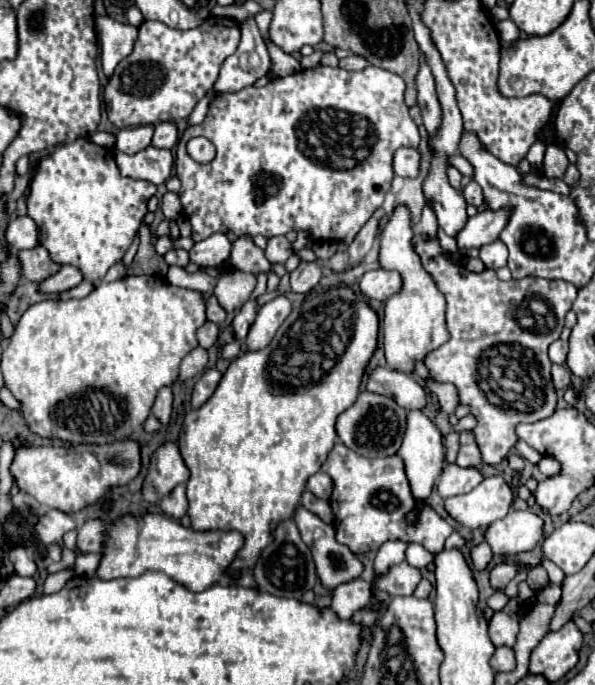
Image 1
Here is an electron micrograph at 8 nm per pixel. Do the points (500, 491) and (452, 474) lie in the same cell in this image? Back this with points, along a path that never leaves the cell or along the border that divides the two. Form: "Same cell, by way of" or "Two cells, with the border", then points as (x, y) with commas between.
Two cells, with the border (445, 499), (470, 492), (484, 478)

